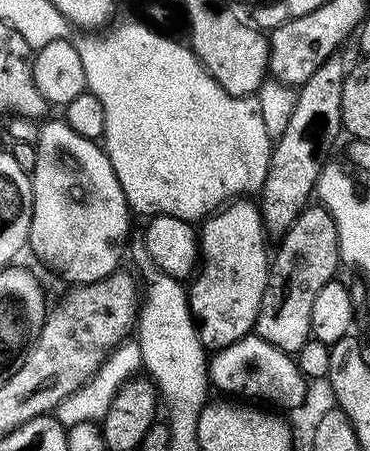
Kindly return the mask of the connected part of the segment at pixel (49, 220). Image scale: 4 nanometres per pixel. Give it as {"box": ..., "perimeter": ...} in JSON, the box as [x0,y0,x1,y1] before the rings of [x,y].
{"box":[28,118,132,285],"perimeter":[[[47,118],[41,124],[39,141],[34,148],[36,153],[36,169],[30,175],[34,204],[32,205],[32,225],[30,226],[28,247],[29,250],[34,250],[34,255],[40,262],[47,263],[56,274],[63,275],[68,281],[67,284],[79,285],[99,282],[119,270],[121,263],[118,262],[124,259],[124,252],[127,250],[127,238],[132,230],[132,223],[130,223],[132,212],[129,204],[126,203],[124,190],[120,187],[120,181],[117,180],[116,173],[113,172],[112,165],[109,163],[109,157],[107,157],[103,148],[95,140],[88,137],[80,137],[80,133],[76,133],[76,129],[72,129],[72,125],[68,125],[65,118],[49,119]]]}

